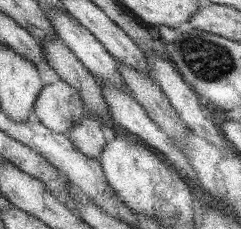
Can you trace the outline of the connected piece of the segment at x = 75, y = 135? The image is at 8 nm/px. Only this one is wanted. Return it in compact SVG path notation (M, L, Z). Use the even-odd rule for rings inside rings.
M85 115L66 135L81 153L97 159L107 143L101 126L101 118Z

